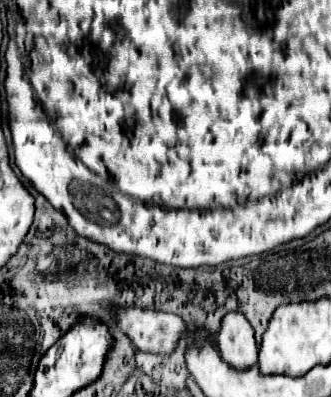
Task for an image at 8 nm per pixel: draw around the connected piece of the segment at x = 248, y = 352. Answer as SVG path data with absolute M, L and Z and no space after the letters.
M227 312L217 332L217 348L223 360L239 370L249 368L259 354L253 328L241 312Z

